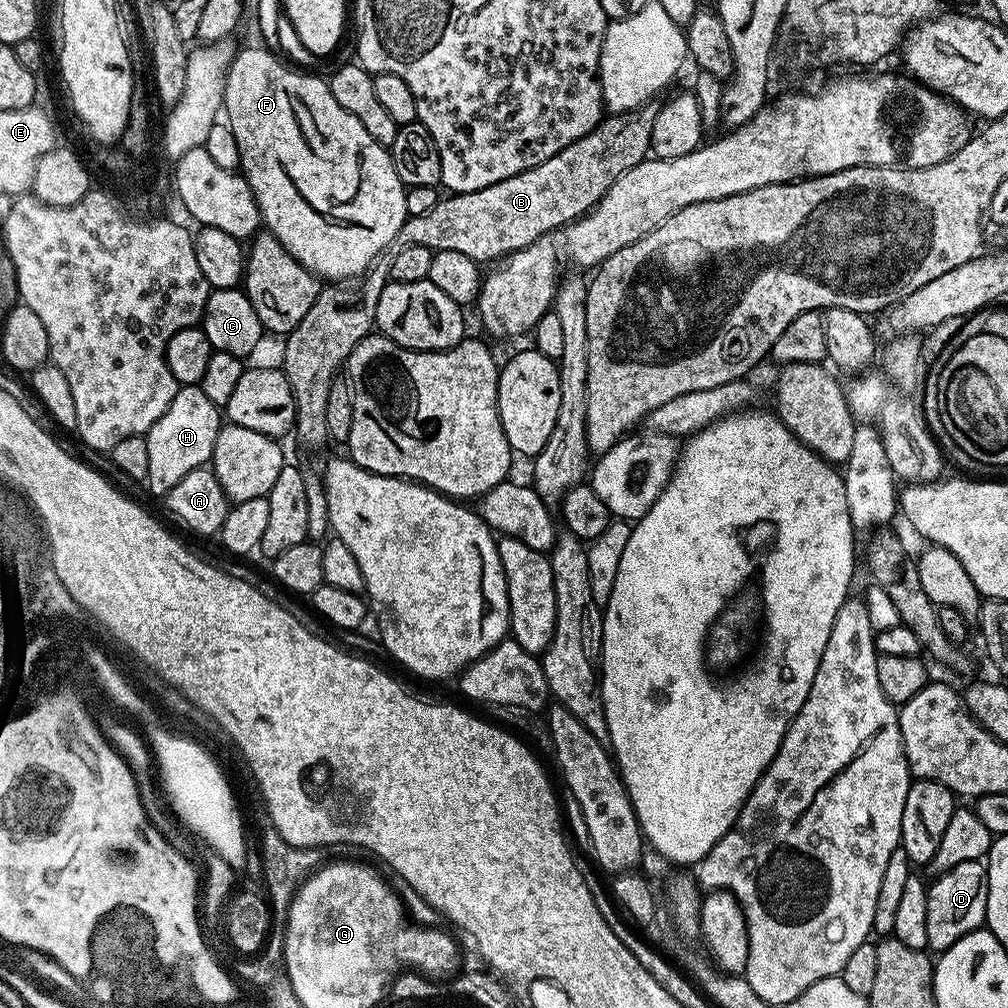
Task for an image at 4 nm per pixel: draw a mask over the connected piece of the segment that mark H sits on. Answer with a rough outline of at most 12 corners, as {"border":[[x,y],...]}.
{"border":[[177,387],[144,436],[160,498],[212,459],[221,405]]}

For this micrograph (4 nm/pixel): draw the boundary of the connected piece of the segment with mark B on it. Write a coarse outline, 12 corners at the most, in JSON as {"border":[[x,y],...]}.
{"border":[[660,104],[409,216],[391,251],[511,256],[649,159]]}

